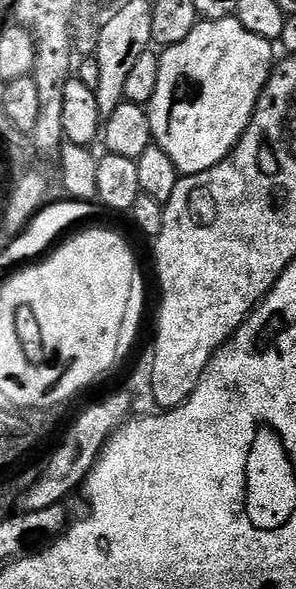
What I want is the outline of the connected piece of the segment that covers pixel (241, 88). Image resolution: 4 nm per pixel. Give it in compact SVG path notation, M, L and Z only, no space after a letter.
M232 16L201 20L193 32L181 40L181 44L168 46L159 54L157 92L153 92L146 111L154 145L167 151L180 175L205 172L234 152L235 145L251 122L276 61L275 50L271 46L274 46L272 39L254 34L239 22L238 17Z

